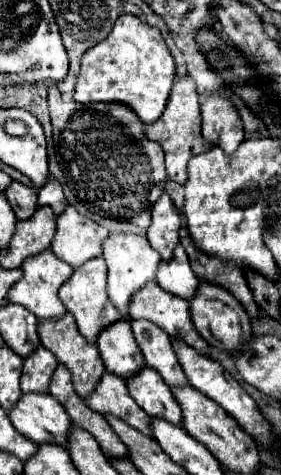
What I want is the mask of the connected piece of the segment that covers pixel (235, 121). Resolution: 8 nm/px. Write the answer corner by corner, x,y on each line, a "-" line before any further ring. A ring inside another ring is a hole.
218,93
210,95
200,105
202,111
202,137
212,145
234,153
236,147
246,139
242,119
234,103

